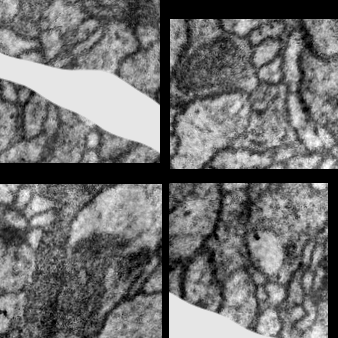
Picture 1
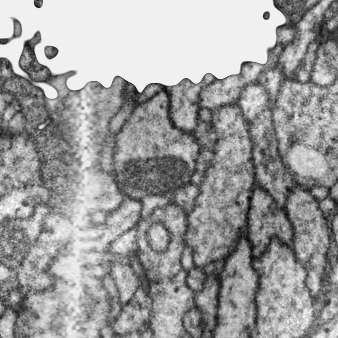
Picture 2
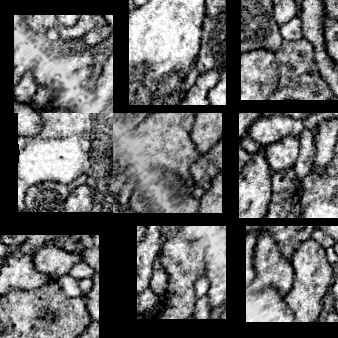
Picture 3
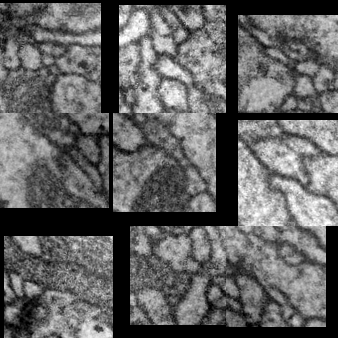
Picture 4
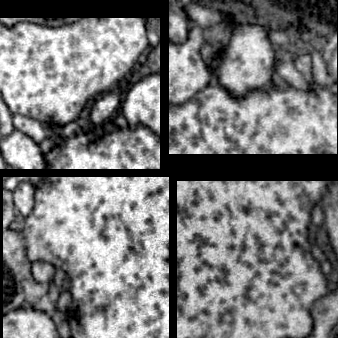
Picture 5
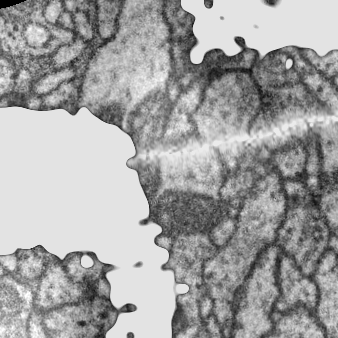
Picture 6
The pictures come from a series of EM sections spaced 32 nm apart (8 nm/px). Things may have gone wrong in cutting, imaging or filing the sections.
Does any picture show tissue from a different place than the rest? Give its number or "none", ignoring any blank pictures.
5

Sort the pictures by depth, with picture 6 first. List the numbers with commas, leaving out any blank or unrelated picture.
6, 3, 1, 4, 2

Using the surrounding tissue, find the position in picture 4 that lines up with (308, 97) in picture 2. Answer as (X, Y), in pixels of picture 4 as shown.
(201, 45)

